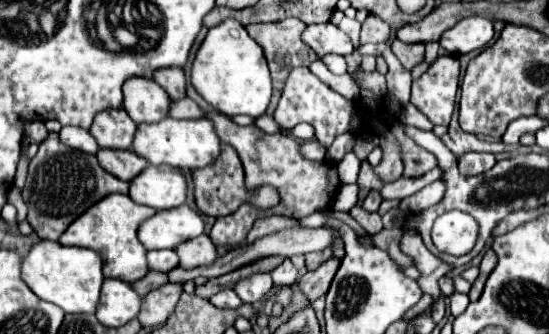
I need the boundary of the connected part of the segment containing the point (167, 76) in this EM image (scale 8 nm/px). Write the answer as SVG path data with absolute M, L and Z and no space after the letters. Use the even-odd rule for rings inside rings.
M169 68L169 70L159 70L153 80L169 94L171 100L181 100L185 98L185 74L181 68Z

